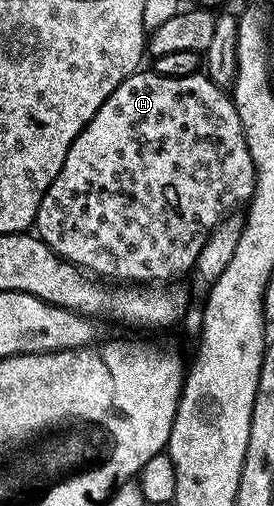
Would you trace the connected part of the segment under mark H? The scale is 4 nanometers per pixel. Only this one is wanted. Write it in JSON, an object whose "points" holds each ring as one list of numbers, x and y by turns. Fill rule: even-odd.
{"points":[[139,70,132,73,110,97,96,110,96,114,84,126,84,130,72,142,68,150,68,158,64,158,64,166,60,166,60,174,48,186,44,198,40,202,38,217,34,219,33,227,36,234,53,250,56,255,75,264,83,272,101,278,106,282,121,282,126,286,162,286,174,282,177,276,191,271,206,239,211,232,231,215,237,204,245,205,248,194,254,190,254,163,252,154,248,154,248,142,244,134,244,126,240,126,240,114,236,114,231,93,213,84,209,76,195,74,188,78,164,78,157,76,152,70]]}

